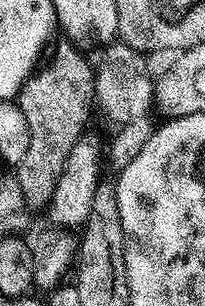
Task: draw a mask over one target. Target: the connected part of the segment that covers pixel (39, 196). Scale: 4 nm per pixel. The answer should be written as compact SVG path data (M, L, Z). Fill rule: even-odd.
M59 42L58 51L51 56L50 63L31 74L16 95L16 103L27 118L28 135L31 137L28 152L16 165L16 177L20 192L24 192L24 200L30 208L49 207L60 172L64 172L68 152L72 152L74 145L87 133L86 121L90 118L90 109L94 110L96 106L95 67L74 43Z

